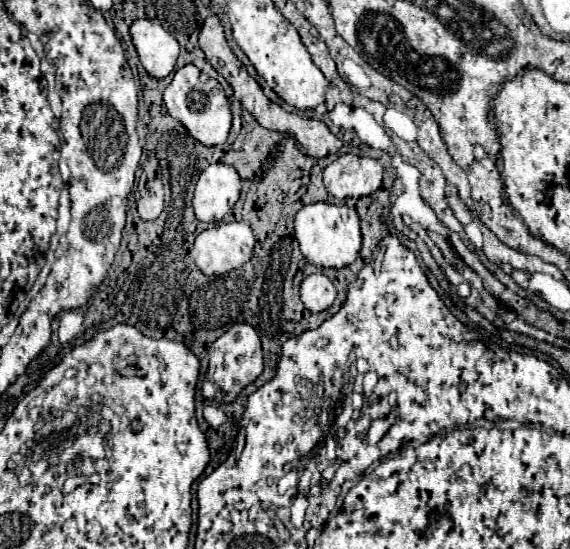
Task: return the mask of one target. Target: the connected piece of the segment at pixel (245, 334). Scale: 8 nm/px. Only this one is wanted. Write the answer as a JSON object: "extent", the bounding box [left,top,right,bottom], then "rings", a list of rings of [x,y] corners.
{"extent":[202,323,262,403],"rings":[[[236,323],[230,327],[222,337],[218,337],[210,349],[208,349],[208,371],[204,375],[202,383],[202,395],[204,399],[216,401],[216,403],[232,403],[240,391],[252,383],[262,373],[262,345],[256,329],[248,323]]]}

